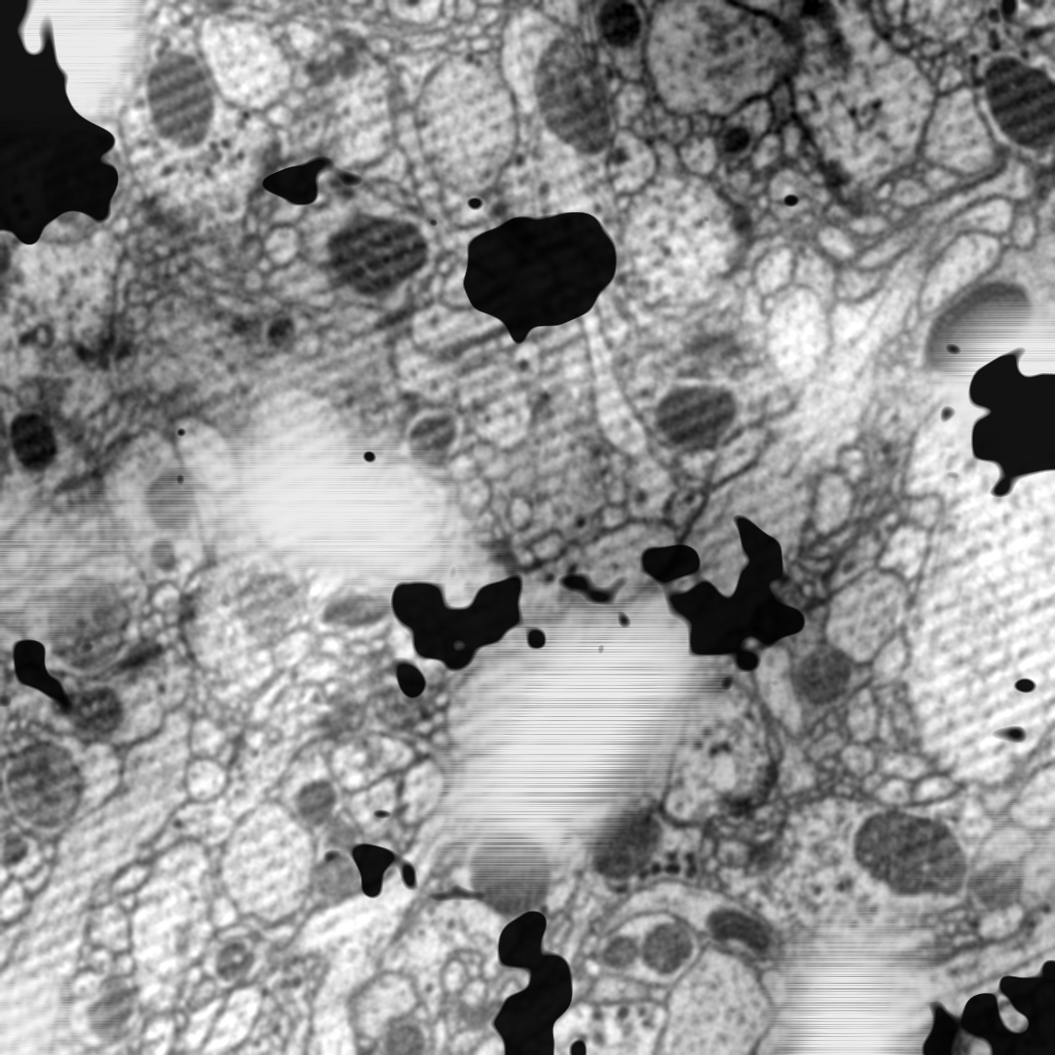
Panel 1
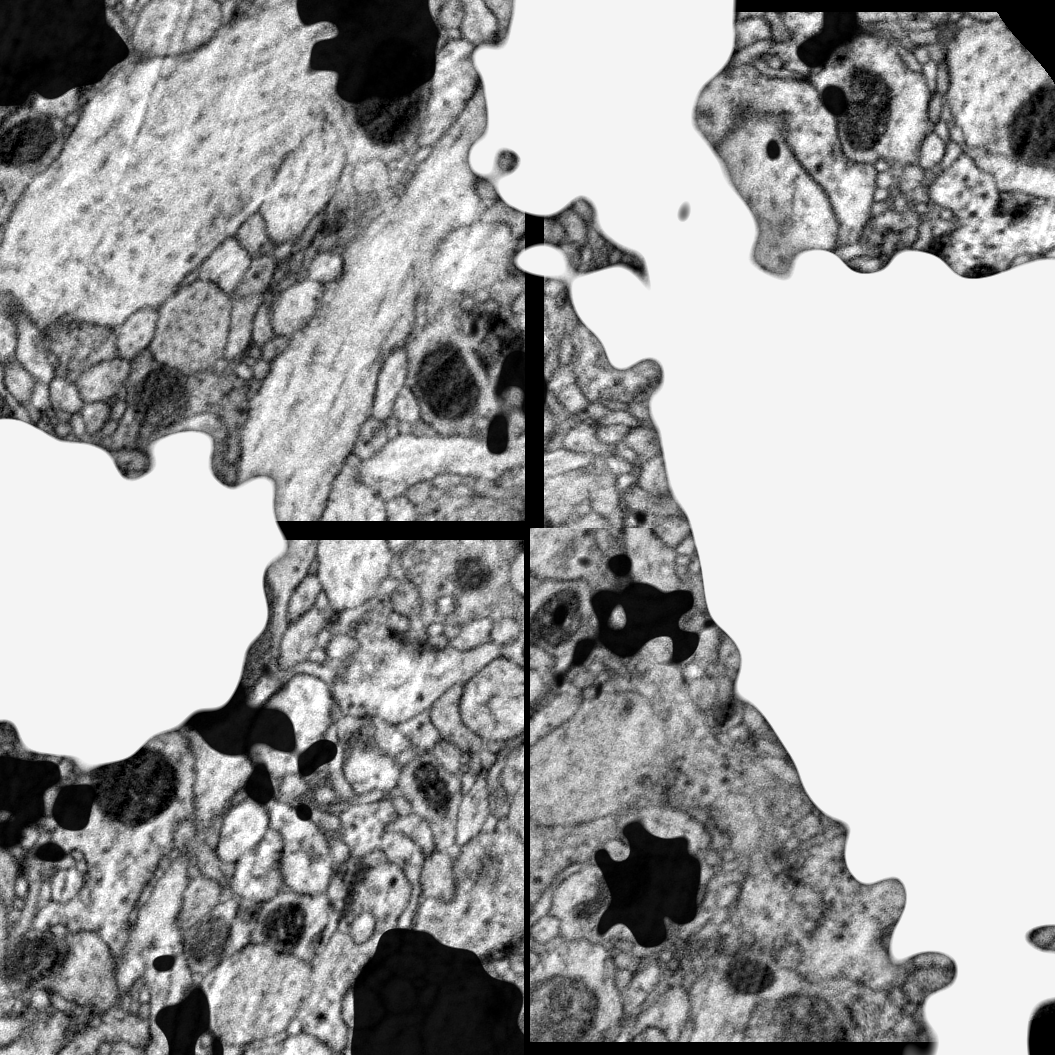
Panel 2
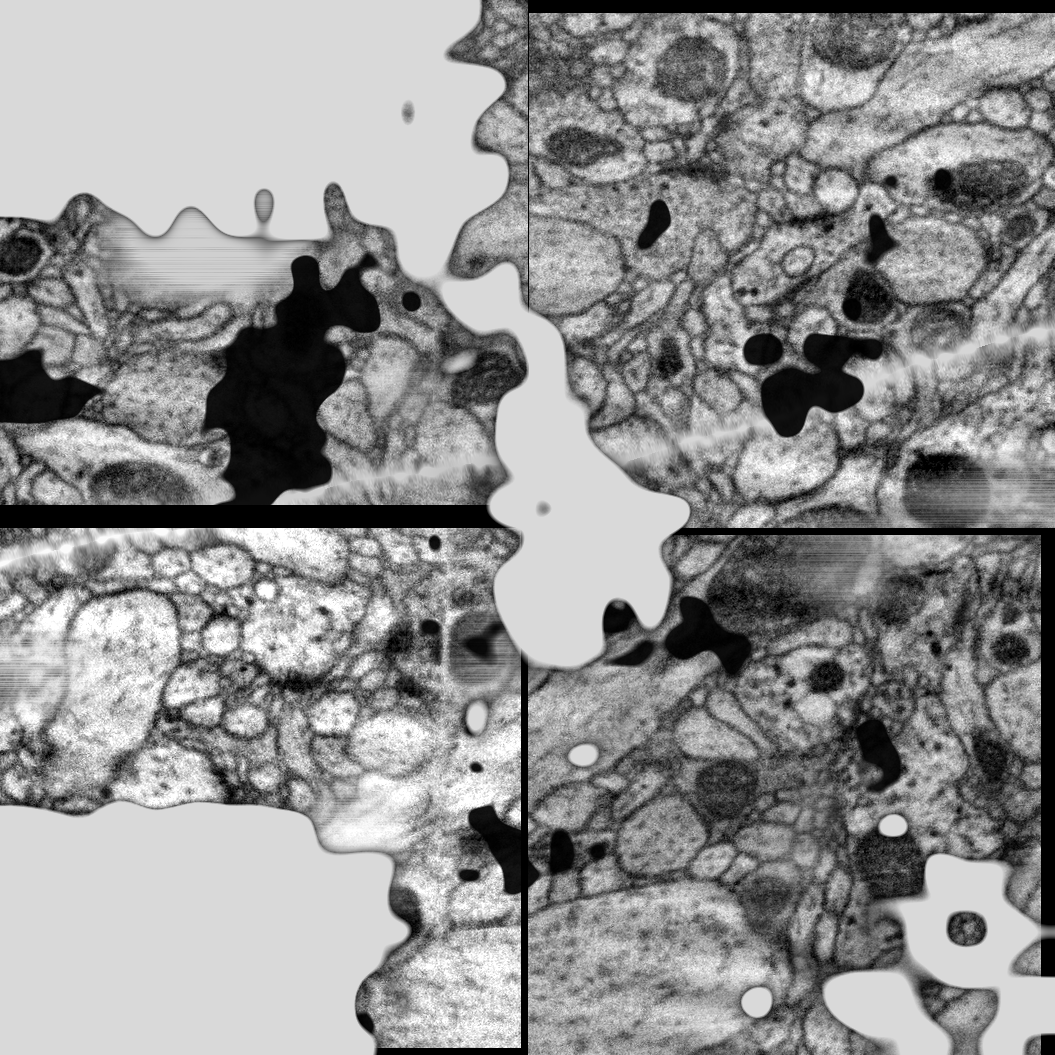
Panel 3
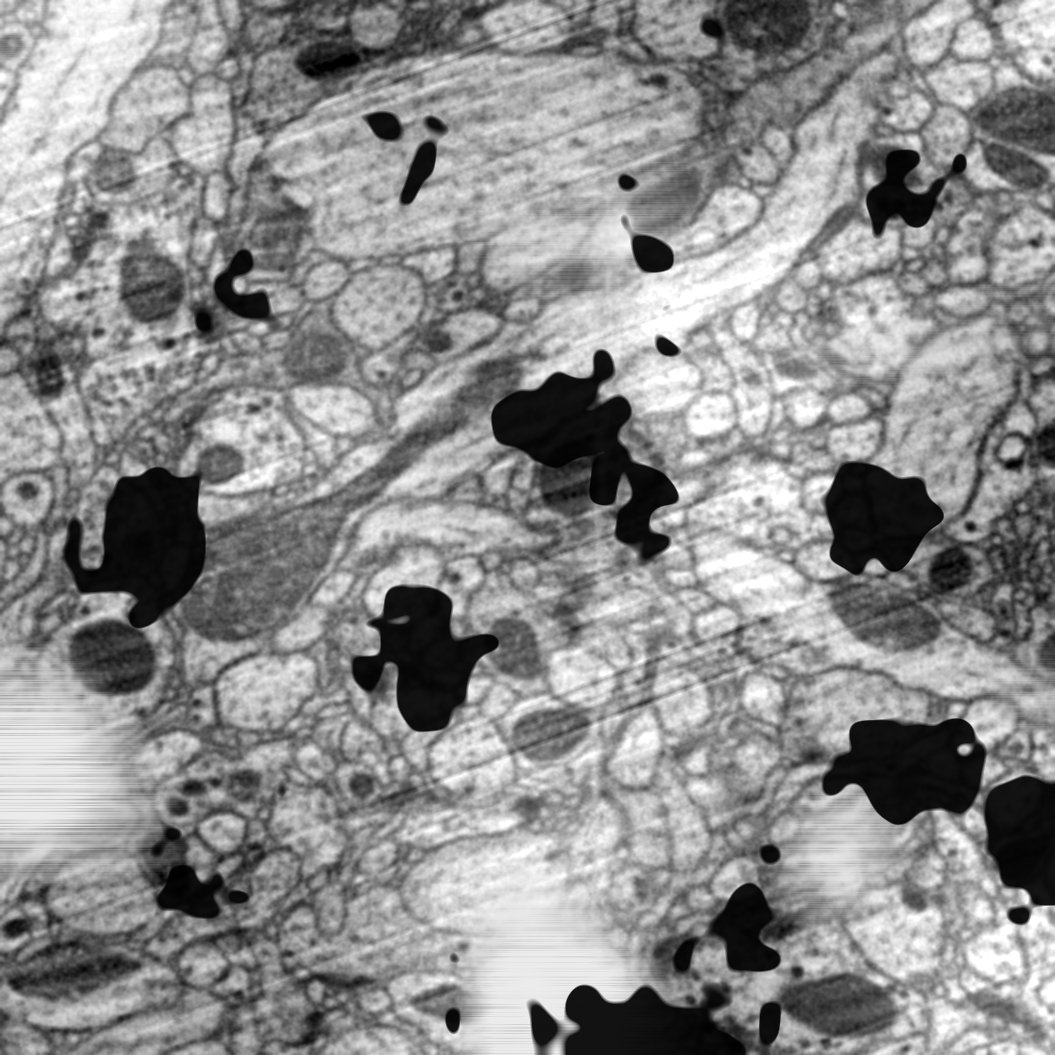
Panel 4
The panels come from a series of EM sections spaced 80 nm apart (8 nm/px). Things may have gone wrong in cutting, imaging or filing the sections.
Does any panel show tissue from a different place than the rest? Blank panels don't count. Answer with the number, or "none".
none

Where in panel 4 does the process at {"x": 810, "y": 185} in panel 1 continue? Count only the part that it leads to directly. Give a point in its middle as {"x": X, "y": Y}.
{"x": 805, "y": 408}

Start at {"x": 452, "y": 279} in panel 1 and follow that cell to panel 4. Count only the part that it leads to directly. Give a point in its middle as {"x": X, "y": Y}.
{"x": 683, "y": 700}

